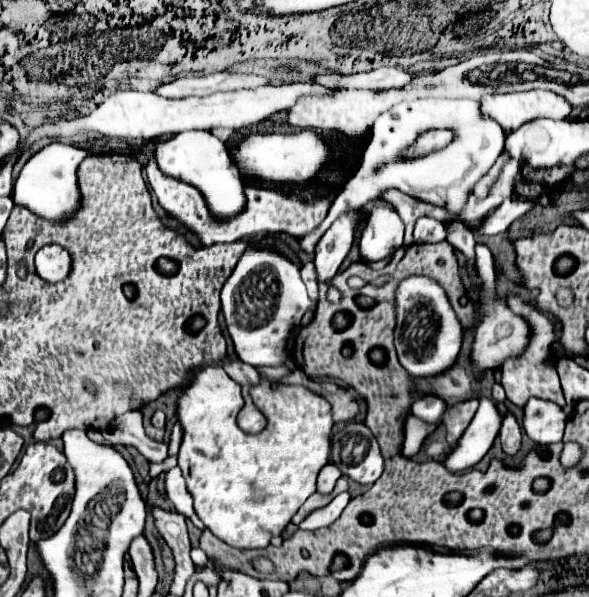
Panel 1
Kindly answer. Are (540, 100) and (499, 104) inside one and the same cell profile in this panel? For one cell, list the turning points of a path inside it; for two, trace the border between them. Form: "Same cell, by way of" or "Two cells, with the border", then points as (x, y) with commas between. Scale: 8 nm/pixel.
Same cell, by way of (521, 110)

